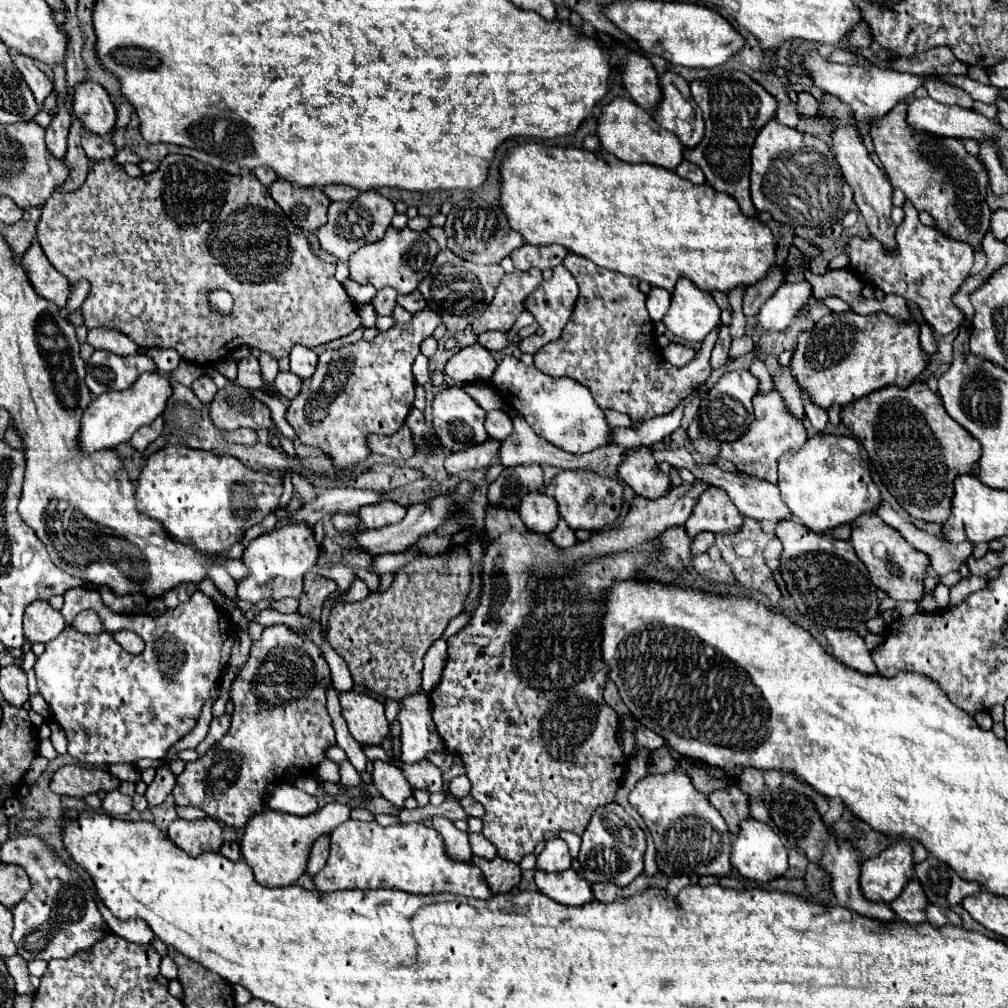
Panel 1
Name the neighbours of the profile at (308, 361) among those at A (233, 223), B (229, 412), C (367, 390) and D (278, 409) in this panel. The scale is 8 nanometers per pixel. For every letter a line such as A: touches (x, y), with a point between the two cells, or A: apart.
A: touches (298, 344)
B: apart
C: touches (314, 370)
D: apart

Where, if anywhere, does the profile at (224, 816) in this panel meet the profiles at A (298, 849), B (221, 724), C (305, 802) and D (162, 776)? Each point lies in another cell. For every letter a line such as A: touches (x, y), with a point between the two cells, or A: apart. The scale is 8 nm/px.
A: touches (253, 816)
B: touches (220, 738)
C: touches (268, 788)
D: touches (175, 784)

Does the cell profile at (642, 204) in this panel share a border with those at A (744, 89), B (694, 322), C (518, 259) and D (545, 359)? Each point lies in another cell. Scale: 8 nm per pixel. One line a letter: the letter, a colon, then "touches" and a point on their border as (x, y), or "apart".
A: touches (732, 197)
B: touches (692, 283)
C: touches (547, 245)
D: touches (603, 267)

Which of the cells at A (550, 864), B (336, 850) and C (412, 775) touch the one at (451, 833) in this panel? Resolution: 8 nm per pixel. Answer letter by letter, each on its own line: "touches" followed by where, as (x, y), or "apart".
A: apart
B: touches (445, 849)
C: apart

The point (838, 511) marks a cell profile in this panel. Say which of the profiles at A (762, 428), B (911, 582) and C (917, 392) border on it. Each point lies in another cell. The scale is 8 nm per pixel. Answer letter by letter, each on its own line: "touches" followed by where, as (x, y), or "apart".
A: touches (782, 455)
B: touches (861, 513)
C: touches (862, 448)

